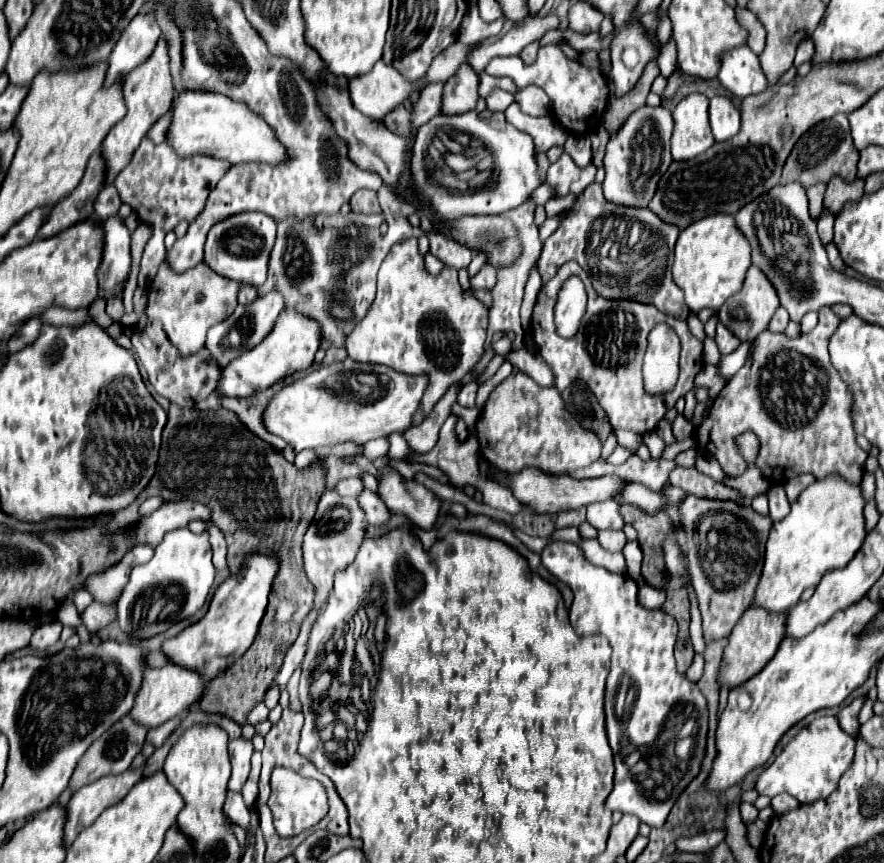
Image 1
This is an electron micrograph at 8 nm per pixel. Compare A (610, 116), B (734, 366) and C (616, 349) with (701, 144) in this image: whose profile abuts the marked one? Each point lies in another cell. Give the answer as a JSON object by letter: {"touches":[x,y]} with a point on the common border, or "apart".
{"A":"apart","B":"apart","C":"apart"}

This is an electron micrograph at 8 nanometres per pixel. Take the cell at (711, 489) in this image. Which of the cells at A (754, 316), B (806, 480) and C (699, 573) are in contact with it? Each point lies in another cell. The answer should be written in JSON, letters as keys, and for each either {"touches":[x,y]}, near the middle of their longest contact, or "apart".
{"A":"apart","B":"apart","C":{"touches":[712,499]}}

